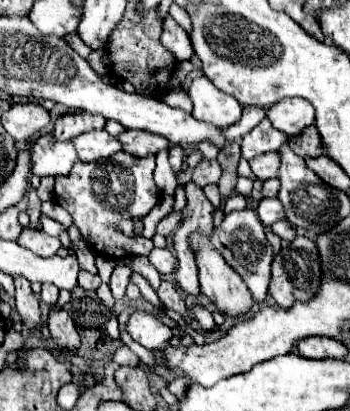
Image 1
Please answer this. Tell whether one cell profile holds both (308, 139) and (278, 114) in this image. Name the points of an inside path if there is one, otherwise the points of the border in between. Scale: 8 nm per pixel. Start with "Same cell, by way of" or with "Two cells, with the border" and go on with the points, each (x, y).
Two cells, with the border (289, 138), (295, 137), (296, 135), (298, 135), (298, 133), (301, 133), (306, 127), (315, 124)

